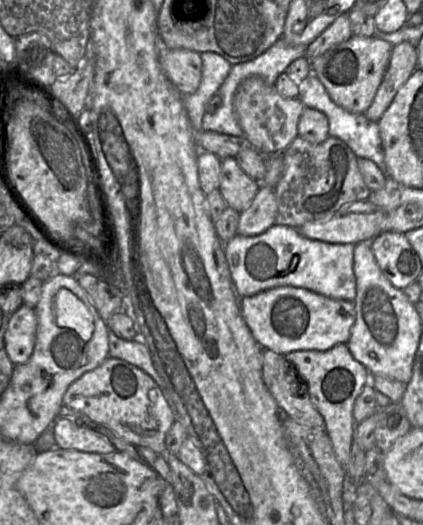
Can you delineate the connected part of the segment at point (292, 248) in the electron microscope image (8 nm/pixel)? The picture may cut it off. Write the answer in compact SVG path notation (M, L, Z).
M274 224L262 234L242 236L236 234L224 245L225 257L236 292L242 298L282 286L304 288L323 296L354 301L356 278L353 270L354 248L356 244L332 244L308 239L298 229Z

